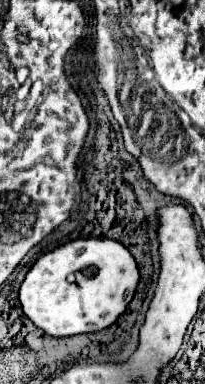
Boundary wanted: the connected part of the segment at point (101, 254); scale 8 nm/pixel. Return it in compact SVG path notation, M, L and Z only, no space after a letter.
M111 238L67 242L43 254L27 272L19 300L27 318L45 334L61 338L101 332L127 310L139 284L139 270L131 252Z

